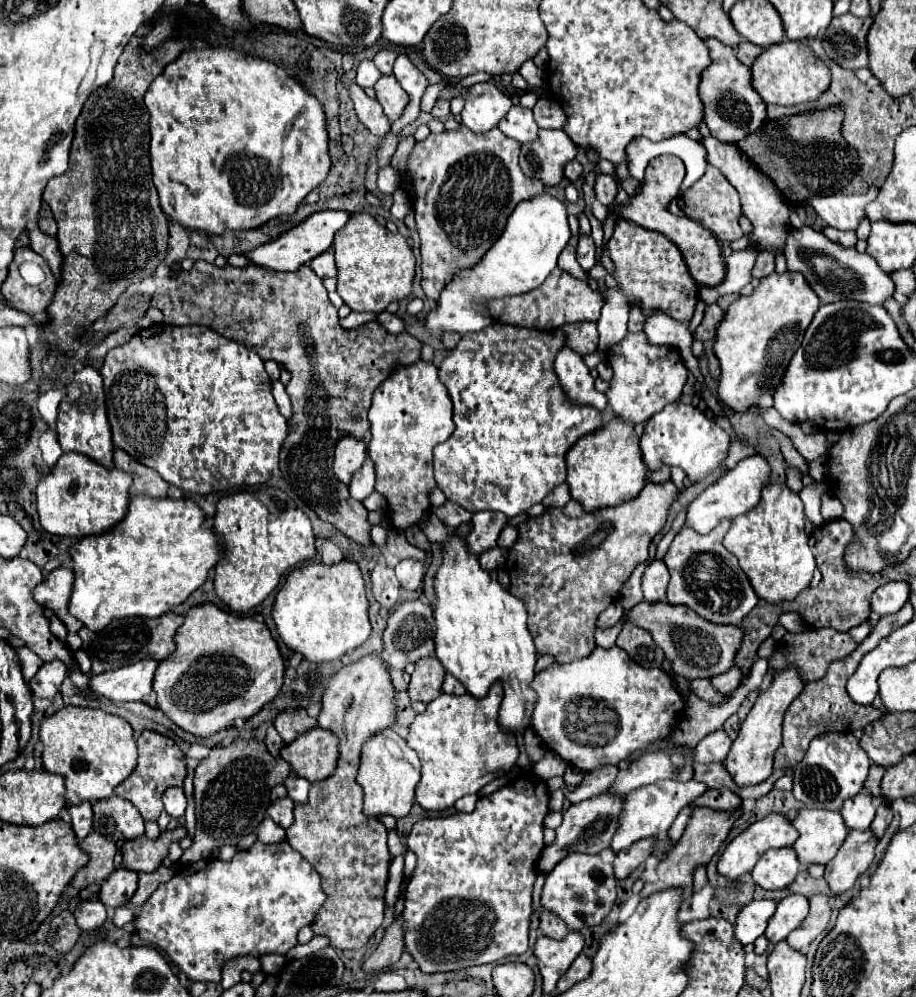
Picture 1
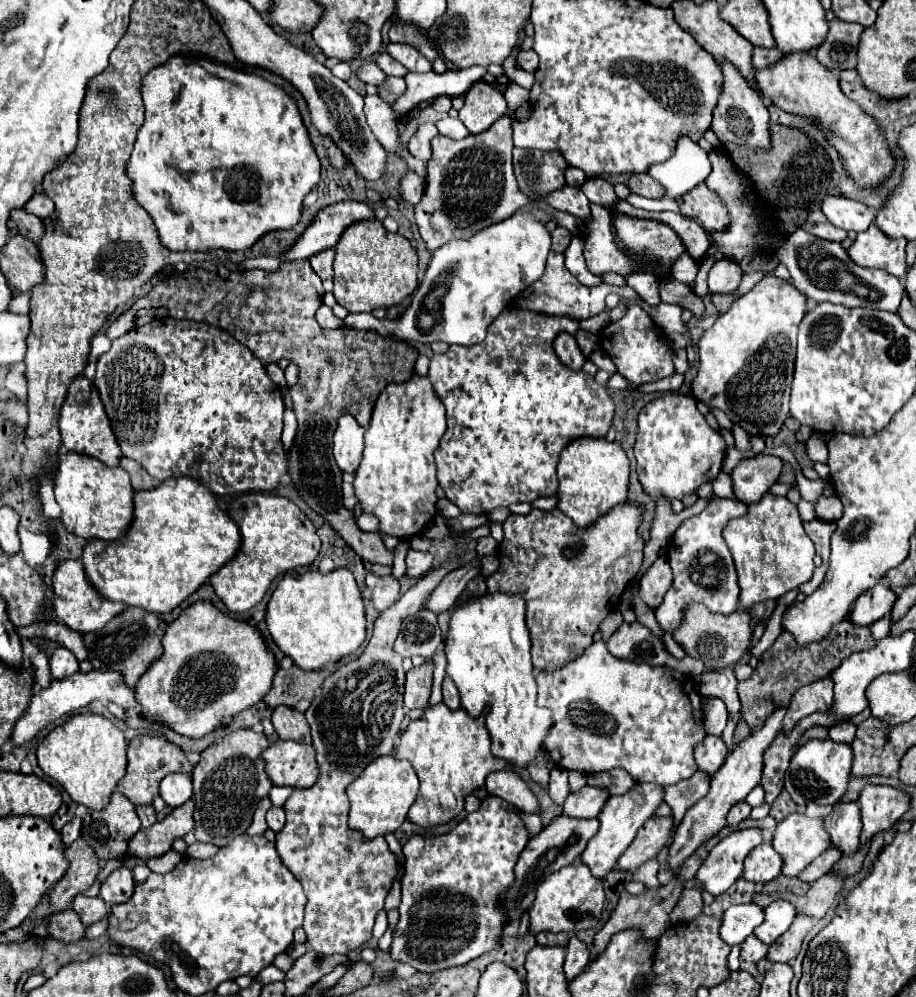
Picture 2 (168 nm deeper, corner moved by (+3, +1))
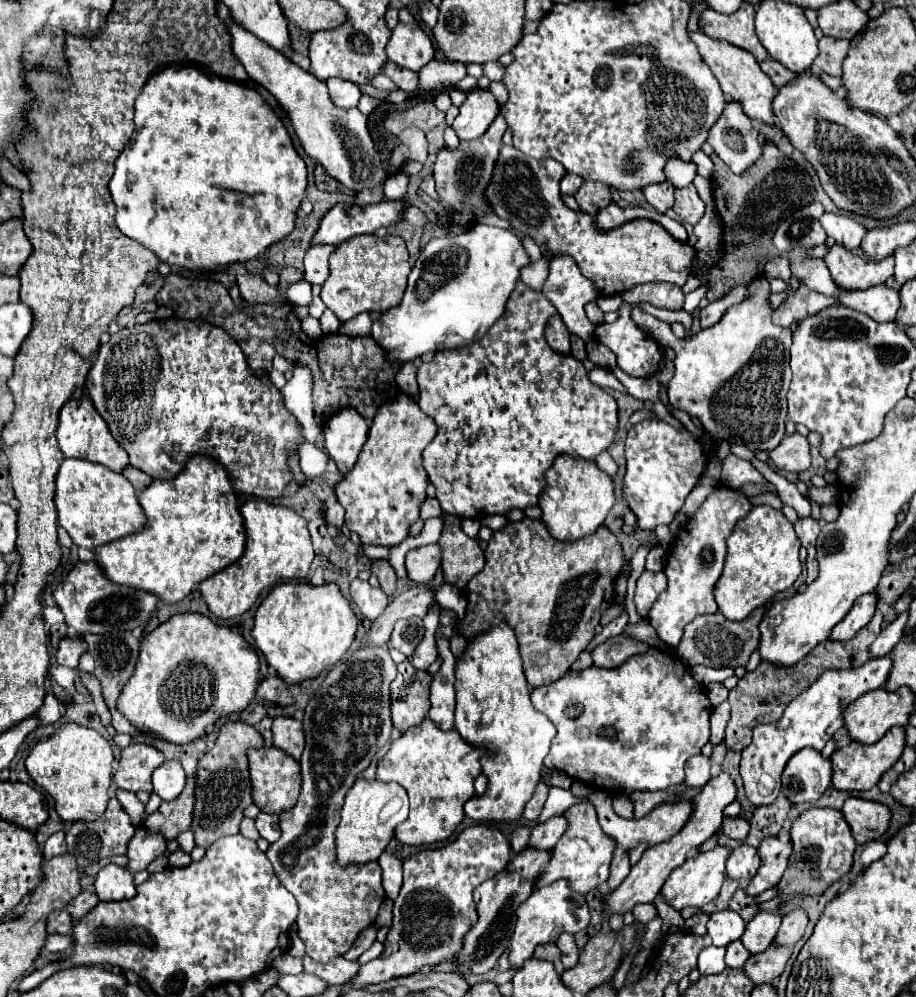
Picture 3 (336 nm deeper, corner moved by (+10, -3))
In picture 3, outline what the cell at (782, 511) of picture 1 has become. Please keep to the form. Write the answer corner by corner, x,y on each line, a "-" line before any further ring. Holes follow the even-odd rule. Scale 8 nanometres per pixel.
755,505
747,517
735,525
727,539
727,561
715,591
719,611
729,621
741,621
753,609
765,605
775,593
789,589
803,571
799,549
801,541
789,519
779,509

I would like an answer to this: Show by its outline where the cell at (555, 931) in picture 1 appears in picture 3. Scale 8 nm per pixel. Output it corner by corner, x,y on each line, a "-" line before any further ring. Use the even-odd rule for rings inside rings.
545,943
545,945
539,945
539,947
535,949
535,957
537,957
537,959
551,961
551,963
555,963
555,967
557,967
557,969
561,969
561,963
559,963
561,951
559,951
559,947
557,947
555,943

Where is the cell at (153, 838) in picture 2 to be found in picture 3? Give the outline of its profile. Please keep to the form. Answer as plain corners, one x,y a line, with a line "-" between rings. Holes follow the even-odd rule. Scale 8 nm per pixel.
195,775
187,779
183,793
177,799
173,799
173,803
161,803
161,807
155,813
147,815
143,829
147,833
161,833
165,841
171,841
179,833
187,831
191,827
191,815
193,815
193,803
195,803
193,783
195,783

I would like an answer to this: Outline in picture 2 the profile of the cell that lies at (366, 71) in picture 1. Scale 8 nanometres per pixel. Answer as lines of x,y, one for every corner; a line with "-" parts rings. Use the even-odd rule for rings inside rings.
366,61
366,63
360,67
358,77
360,77
364,83
370,83
370,85
376,85
376,87
378,87
380,83
384,83
386,73
384,73
374,61

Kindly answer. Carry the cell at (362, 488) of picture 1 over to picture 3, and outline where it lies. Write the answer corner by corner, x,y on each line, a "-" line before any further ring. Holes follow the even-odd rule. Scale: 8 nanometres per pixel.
335,503
335,505
327,507
327,523
331,523
333,527
341,527
343,517
345,517
345,511
343,511
341,503

